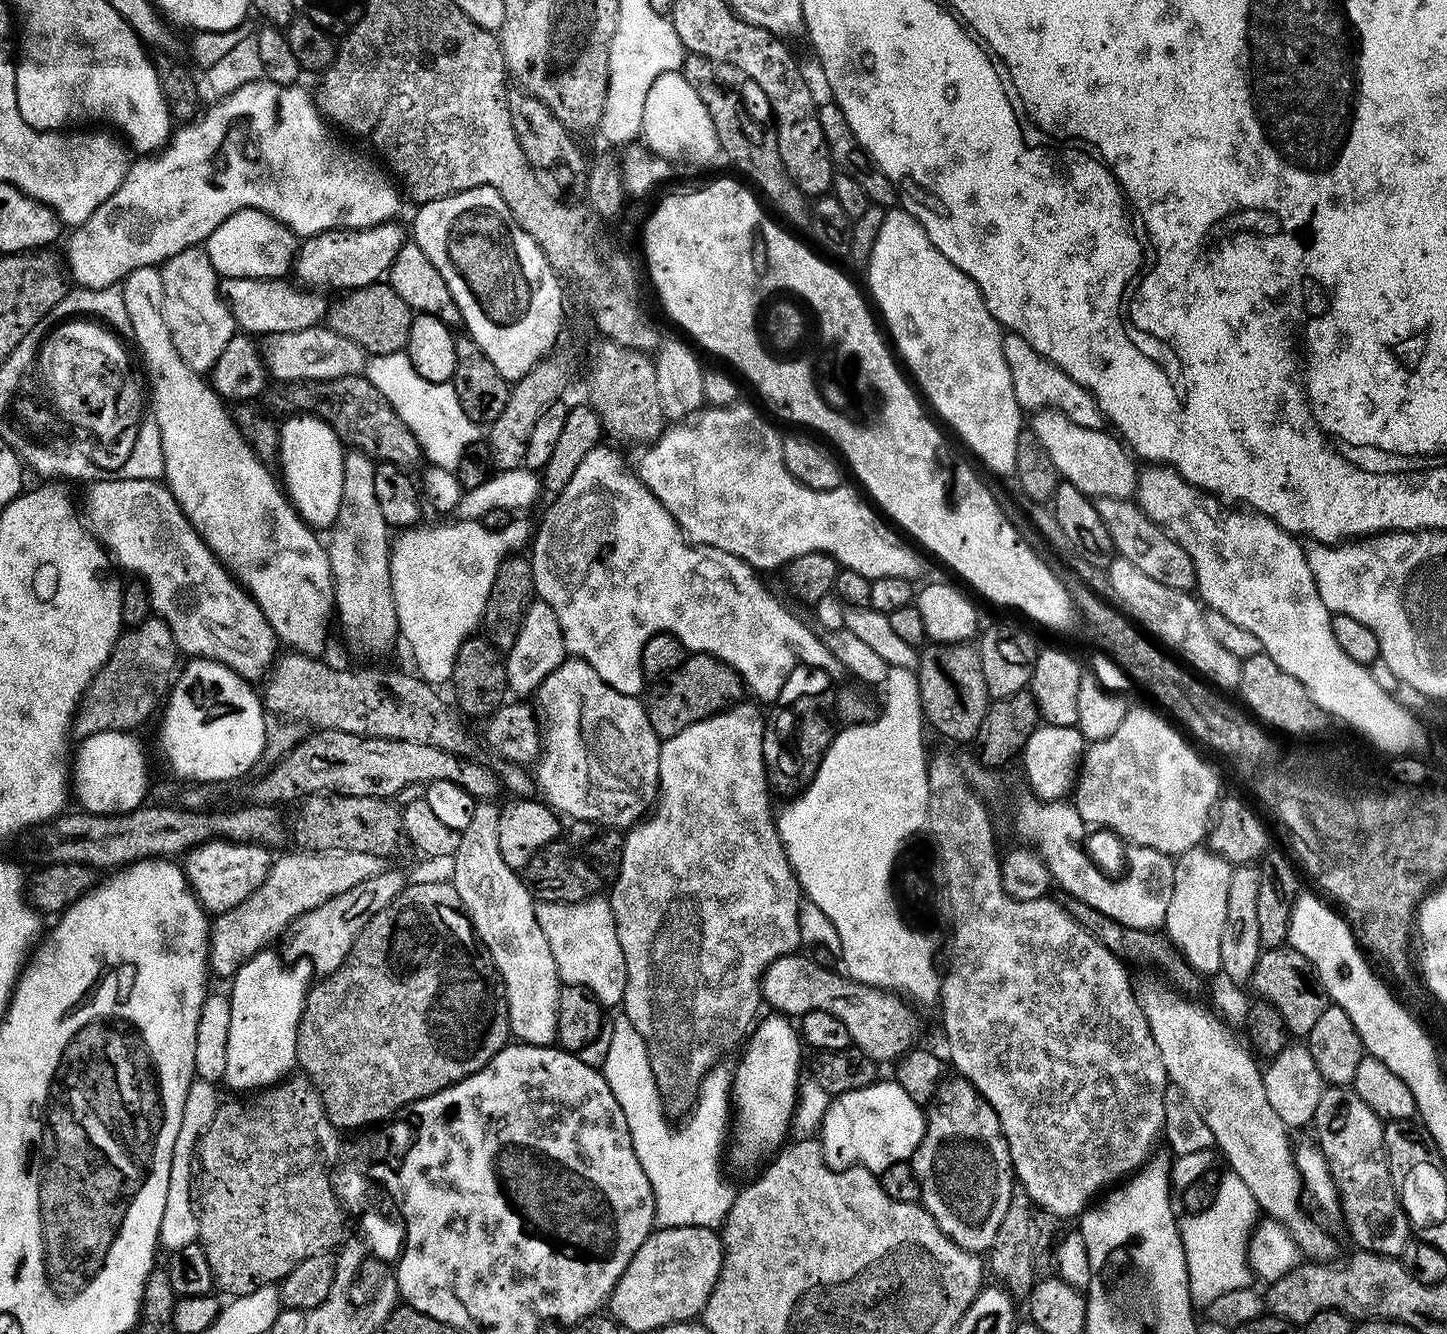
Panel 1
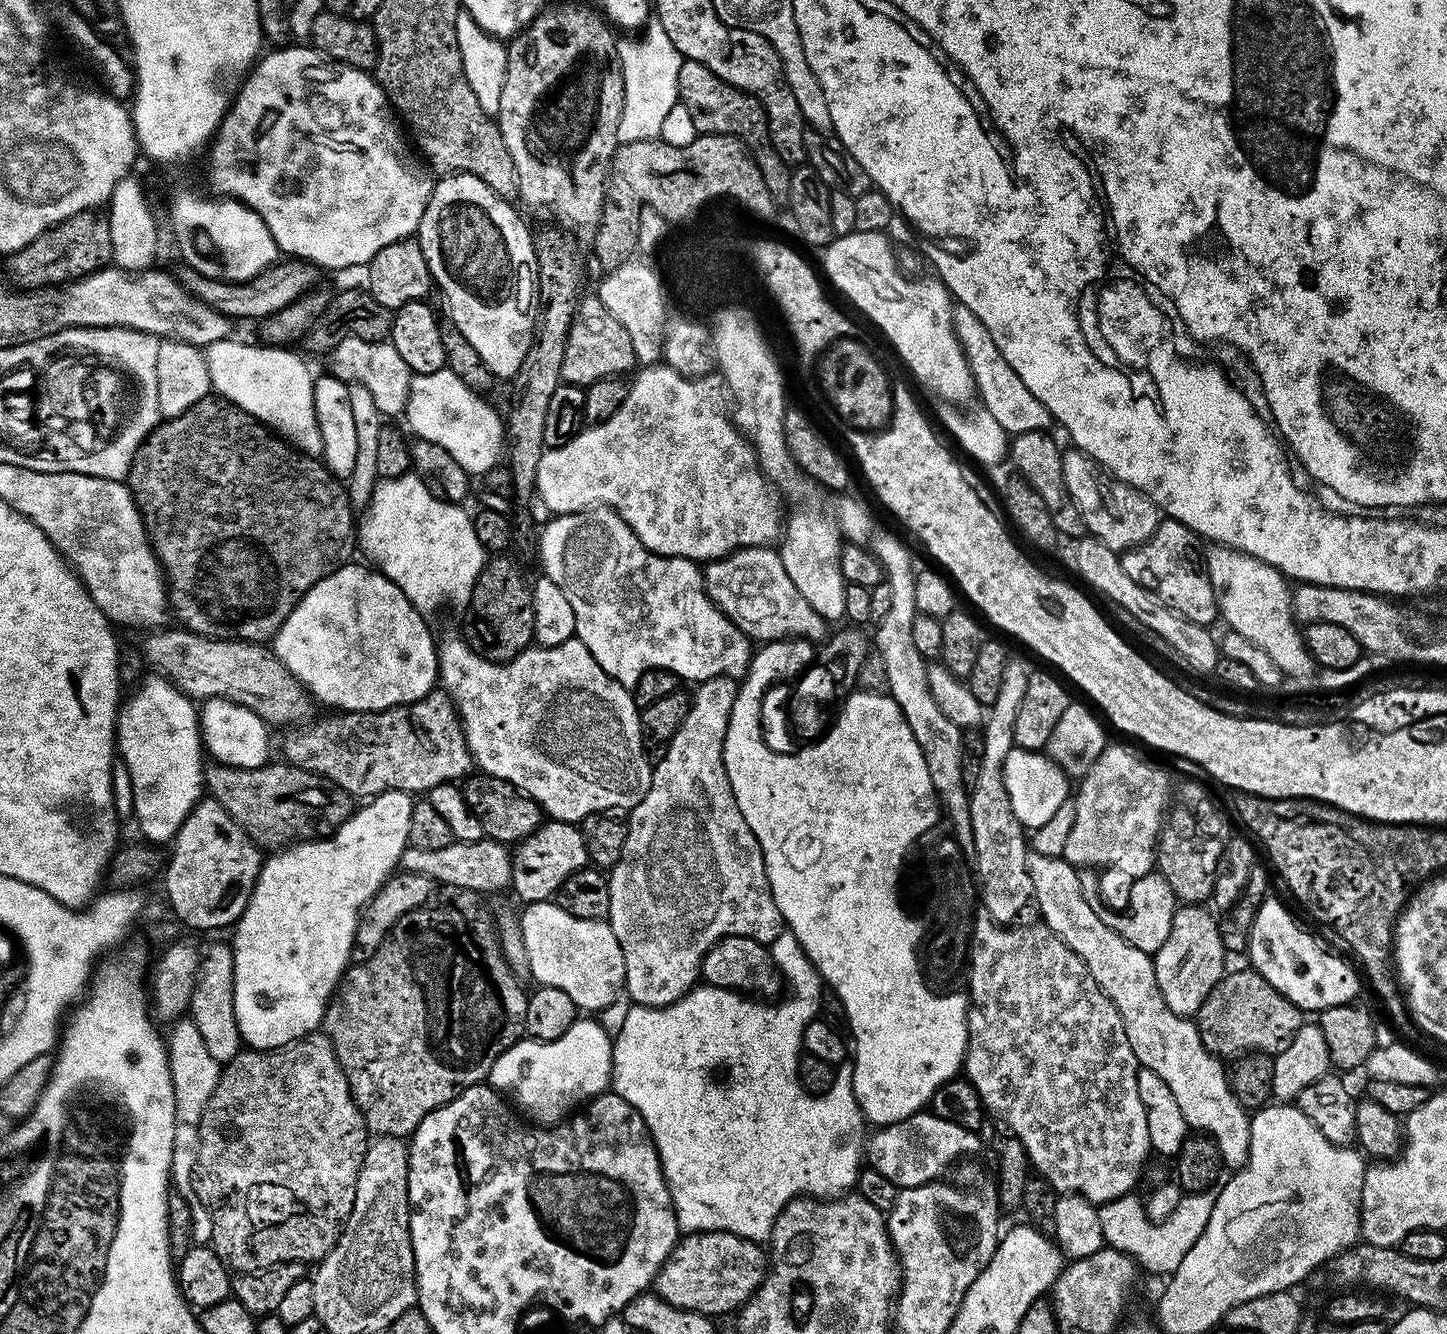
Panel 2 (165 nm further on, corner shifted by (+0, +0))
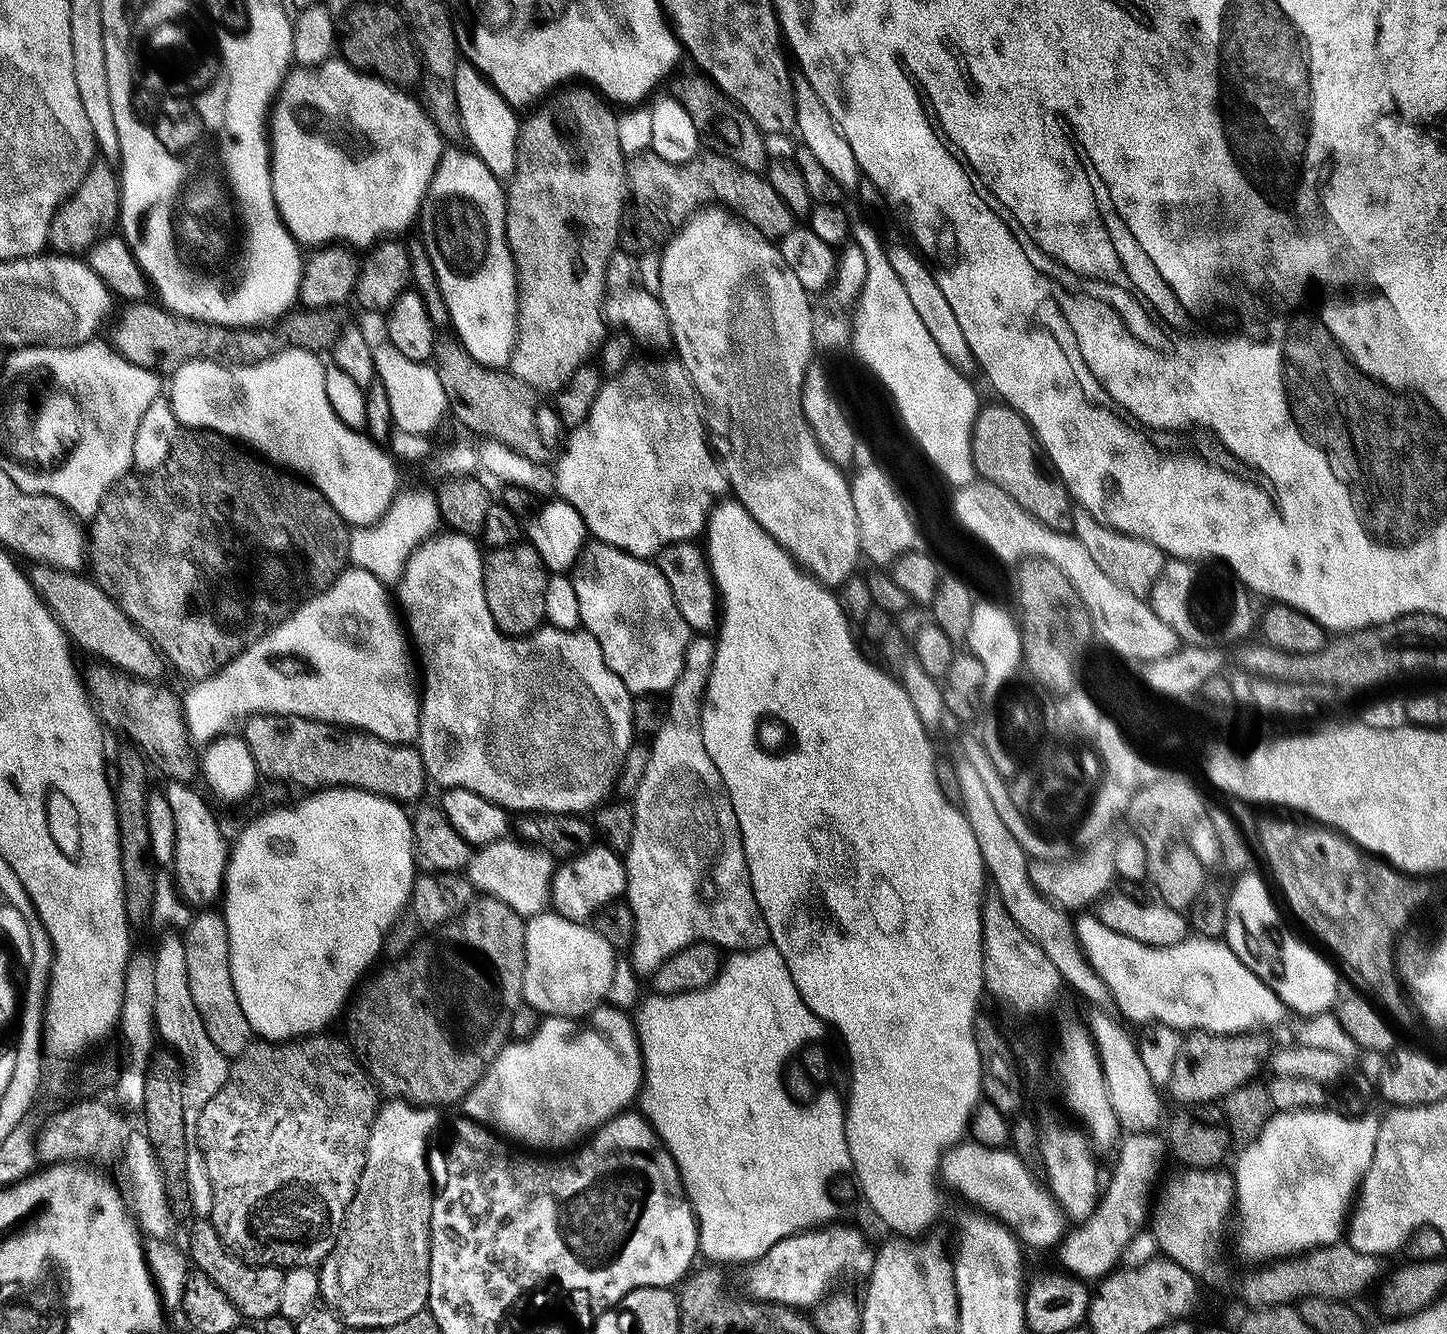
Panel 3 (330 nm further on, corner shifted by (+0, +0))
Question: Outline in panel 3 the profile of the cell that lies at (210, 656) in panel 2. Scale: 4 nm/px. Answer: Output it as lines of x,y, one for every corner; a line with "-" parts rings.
37,563
33,572
30,572
30,579
34,590
40,593
40,599
48,605
60,627
68,633
71,643
88,652
93,652
103,663
127,672
129,676
137,680
148,680
148,672
156,672
162,665
162,656
155,644
144,635
144,631
135,624
129,616
117,606
115,600
96,583
95,579
76,572
65,572
63,568
51,568
48,564

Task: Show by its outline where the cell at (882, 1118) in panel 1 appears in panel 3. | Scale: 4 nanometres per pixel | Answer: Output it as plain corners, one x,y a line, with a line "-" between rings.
961,1142
945,1152
938,1176
962,1199
969,1200
976,1207
973,1209
1005,1224
1021,1245
1048,1248
1052,1244
1053,1247
1059,1245
1066,1231
1066,1217
1056,1205
1056,1199
1043,1183
1036,1184
1033,1169
1025,1166
1008,1148

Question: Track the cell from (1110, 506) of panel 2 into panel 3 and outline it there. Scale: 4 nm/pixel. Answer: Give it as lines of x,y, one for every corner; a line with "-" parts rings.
1076,510
1072,513
1072,532
1080,539
1082,546
1098,562
1100,572
1109,576
1114,583
1122,586
1127,592
1144,598
1152,590
1152,584
1162,574
1166,557
1159,548
1144,540
1129,538
1121,533
1113,532
1105,524
1100,524
1088,512

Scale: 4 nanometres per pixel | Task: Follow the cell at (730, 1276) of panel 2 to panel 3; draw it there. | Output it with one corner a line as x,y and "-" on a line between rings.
832,1222
827,1226
796,1232
774,1242
774,1246
770,1246
762,1258
751,1261
743,1269
744,1288
748,1291
745,1293
754,1300
808,1310
829,1295
833,1287
831,1284
843,1272
853,1272
860,1278
867,1277
872,1270
873,1245
868,1245
867,1238
858,1229
840,1223

